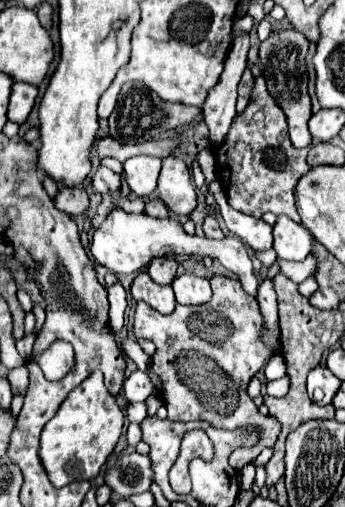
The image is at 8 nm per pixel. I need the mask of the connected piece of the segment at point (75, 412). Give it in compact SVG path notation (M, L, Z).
M102 372L90 374L82 386L76 386L66 402L58 408L56 416L44 426L40 438L40 460L46 468L50 482L56 488L78 480L92 480L98 476L100 468L112 454L124 424L124 412L116 404L116 398L106 390L102 382Z

